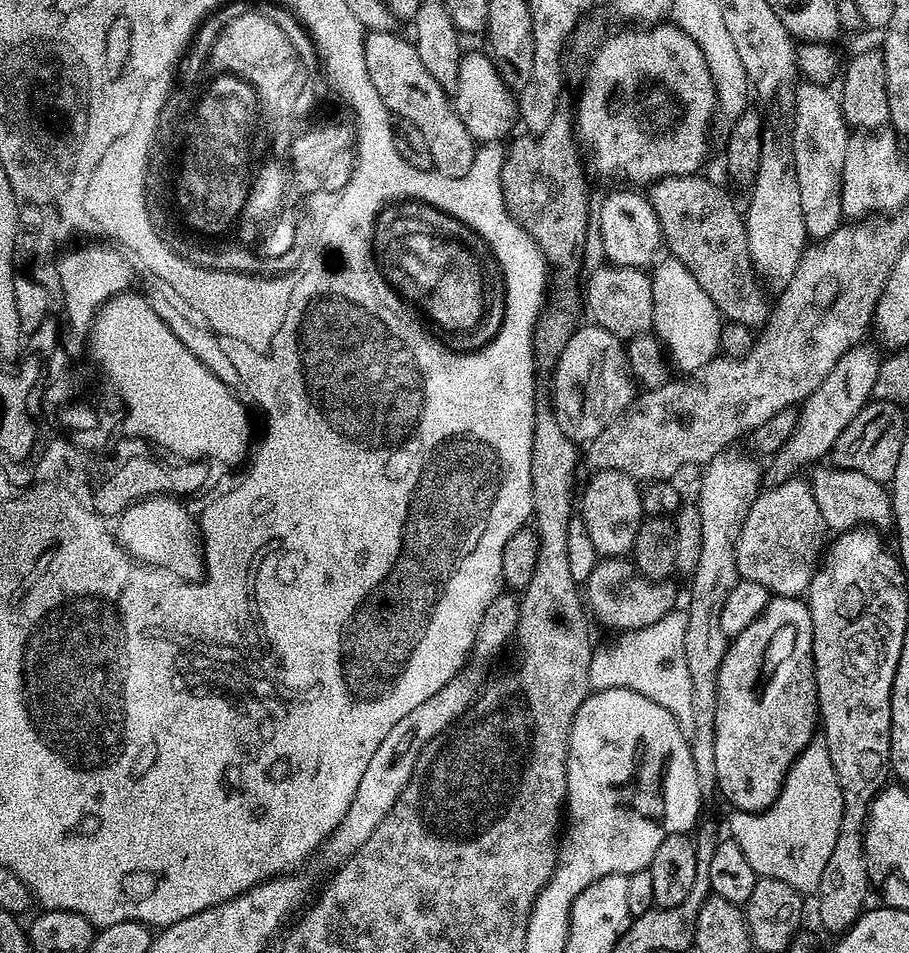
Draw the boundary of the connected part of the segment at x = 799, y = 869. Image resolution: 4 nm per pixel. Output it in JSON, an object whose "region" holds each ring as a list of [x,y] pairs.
{"region":[[[813,738],[804,753],[792,764],[776,802],[764,812],[733,811],[728,820],[728,828],[732,831],[729,832],[731,839],[735,840],[742,854],[746,854],[746,860],[756,871],[757,877],[781,880],[794,886],[796,892],[809,894],[819,889],[826,862],[830,862],[830,854],[834,854],[834,842],[838,842],[843,813],[842,790],[838,774],[834,774],[834,762],[830,762],[830,750],[826,750],[824,739]]]}

